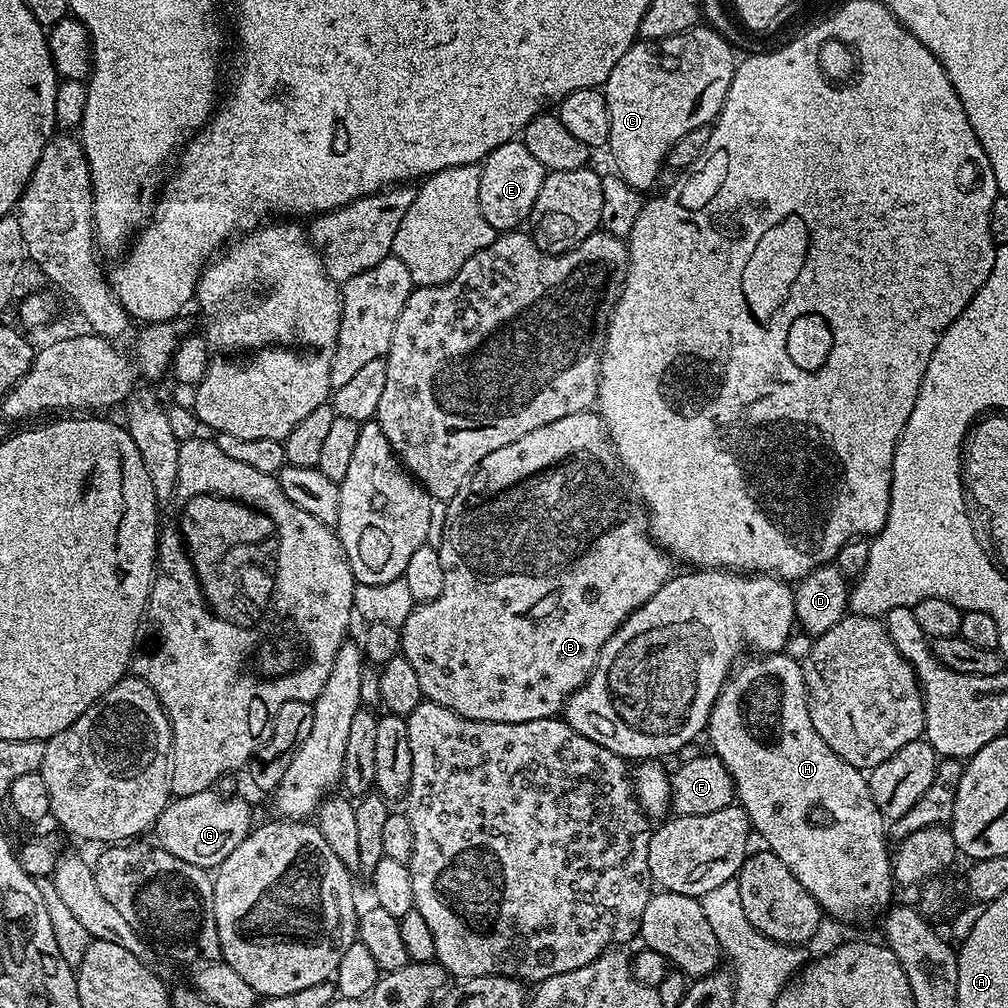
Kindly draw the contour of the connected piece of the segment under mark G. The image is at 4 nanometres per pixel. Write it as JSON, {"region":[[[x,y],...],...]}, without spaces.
{"region":[[[209,790],[177,796],[169,802],[156,819],[154,840],[167,852],[174,854],[174,858],[182,858],[182,862],[215,870],[228,857],[230,850],[248,837],[253,827],[254,819],[246,801],[236,796],[220,797],[216,790]]]}

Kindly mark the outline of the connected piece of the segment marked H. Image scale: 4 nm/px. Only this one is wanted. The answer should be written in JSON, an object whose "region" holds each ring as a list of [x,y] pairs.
{"region":[[[769,652],[753,655],[753,660],[745,659],[718,694],[708,719],[706,737],[712,743],[711,751],[736,781],[739,807],[748,813],[755,835],[768,843],[765,844],[767,851],[786,862],[790,874],[806,886],[821,909],[836,920],[872,920],[876,915],[877,919],[888,911],[894,900],[892,856],[885,818],[878,806],[874,806],[867,775],[838,758],[838,754],[822,742],[822,734],[814,730],[801,661],[788,655]]]}

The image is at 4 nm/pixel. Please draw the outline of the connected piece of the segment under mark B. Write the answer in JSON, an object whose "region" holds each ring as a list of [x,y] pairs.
{"region":[[[592,410],[566,414],[566,418],[550,422],[550,426],[522,434],[518,442],[510,442],[510,446],[502,446],[502,450],[486,454],[486,458],[482,458],[480,465],[460,487],[458,494],[447,501],[446,508],[448,513],[444,516],[444,529],[440,532],[440,540],[438,539],[446,586],[442,594],[438,594],[438,598],[425,604],[416,604],[404,624],[399,627],[400,650],[418,674],[418,686],[422,686],[424,700],[446,706],[454,710],[454,714],[467,720],[517,724],[547,716],[555,717],[563,709],[569,696],[574,695],[588,681],[588,675],[594,670],[598,654],[602,646],[606,646],[610,634],[614,634],[614,630],[622,626],[631,612],[654,598],[654,594],[658,594],[658,590],[674,572],[673,561],[668,553],[650,535],[648,513],[638,499],[628,473],[624,471],[608,429],[604,427],[604,421]]]}

